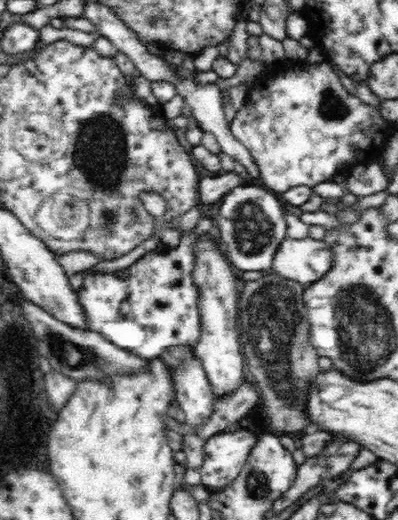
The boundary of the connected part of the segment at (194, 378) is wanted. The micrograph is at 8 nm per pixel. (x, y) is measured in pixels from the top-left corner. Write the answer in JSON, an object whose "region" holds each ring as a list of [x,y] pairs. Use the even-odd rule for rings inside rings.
{"region":[[[176,347],[168,352],[164,352],[162,356],[166,356],[175,364],[176,368],[176,387],[178,387],[179,407],[185,414],[185,422],[195,428],[204,426],[210,422],[212,414],[215,412],[215,396],[212,394],[209,382],[207,381],[204,369],[201,367],[200,360],[191,360],[188,352],[192,351],[192,347]]]}

